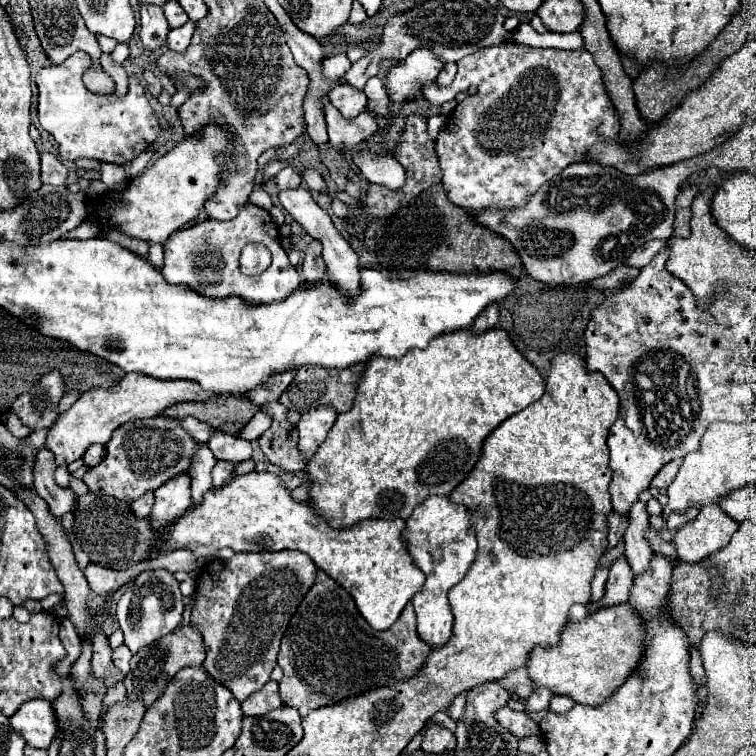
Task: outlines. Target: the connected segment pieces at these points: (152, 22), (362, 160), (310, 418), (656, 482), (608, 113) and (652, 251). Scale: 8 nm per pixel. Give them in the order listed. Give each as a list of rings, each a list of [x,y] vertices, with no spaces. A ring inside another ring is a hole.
[[[144,6],[140,10],[140,38],[146,50],[158,50],[168,38],[170,26],[160,6]]]
[[[360,152],[354,156],[356,166],[372,184],[380,184],[390,190],[400,190],[406,184],[406,174],[400,162],[392,156],[374,156],[370,152]]]
[[[318,406],[312,408],[310,412],[306,412],[300,422],[298,422],[298,448],[304,452],[306,458],[312,458],[316,448],[324,442],[326,434],[330,432],[330,428],[334,426],[338,418],[338,412],[332,406]]]
[[[678,458],[678,460],[672,460],[672,462],[668,462],[666,466],[662,466],[662,470],[660,470],[660,472],[656,474],[656,478],[652,480],[652,486],[654,486],[654,488],[660,488],[660,490],[664,490],[666,486],[670,486],[672,480],[676,478],[676,474],[678,474],[680,464],[682,464],[682,460]]]
[[[516,42],[482,48],[458,62],[458,74],[450,88],[456,92],[468,92],[470,86],[478,92],[472,96],[468,94],[454,108],[444,130],[436,138],[436,154],[442,168],[446,196],[450,202],[466,210],[502,210],[522,206],[540,184],[560,174],[566,166],[580,162],[592,144],[614,140],[620,132],[620,116],[610,102],[604,74],[588,50],[566,52],[554,48],[532,48]]]
[[[650,240],[650,242],[646,242],[644,246],[636,248],[636,250],[628,256],[628,260],[626,260],[624,264],[630,266],[630,268],[644,268],[644,266],[658,254],[658,250],[660,250],[664,244],[666,244],[666,240]]]

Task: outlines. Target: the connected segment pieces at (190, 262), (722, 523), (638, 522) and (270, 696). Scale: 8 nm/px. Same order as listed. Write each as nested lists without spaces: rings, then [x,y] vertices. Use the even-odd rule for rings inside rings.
[[[246,202],[238,212],[238,216],[228,222],[204,220],[202,224],[172,234],[164,244],[162,274],[170,284],[186,284],[204,296],[214,296],[214,298],[240,296],[246,302],[254,304],[282,300],[300,288],[300,274],[288,262],[288,256],[280,246],[280,234],[276,222],[272,220],[268,210],[256,208],[250,202]],[[250,242],[260,242],[272,252],[270,268],[258,276],[244,276],[238,264],[240,250]]]
[[[705,506],[692,522],[676,533],[673,539],[676,560],[688,564],[702,562],[722,550],[736,530],[738,524],[720,506]]]
[[[636,502],[636,506],[632,506],[630,526],[622,538],[626,544],[626,556],[630,560],[634,576],[640,574],[640,570],[646,570],[652,558],[652,548],[646,540],[646,530],[648,530],[646,502]]]
[[[270,680],[268,684],[264,684],[260,690],[256,690],[252,696],[248,696],[242,702],[242,712],[244,716],[260,716],[270,710],[276,710],[278,706],[282,706],[278,696],[278,682]]]

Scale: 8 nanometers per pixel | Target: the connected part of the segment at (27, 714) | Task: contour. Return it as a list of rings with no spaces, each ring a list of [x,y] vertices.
[[[30,700],[10,718],[10,726],[30,748],[48,748],[56,736],[56,716],[48,700]]]

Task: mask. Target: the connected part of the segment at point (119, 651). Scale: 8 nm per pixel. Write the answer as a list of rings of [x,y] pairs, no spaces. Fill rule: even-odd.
[[[120,646],[120,648],[116,648],[114,650],[114,654],[112,654],[112,660],[114,660],[114,664],[122,670],[122,672],[128,672],[130,670],[130,658],[132,658],[132,652],[128,650],[128,646]]]

